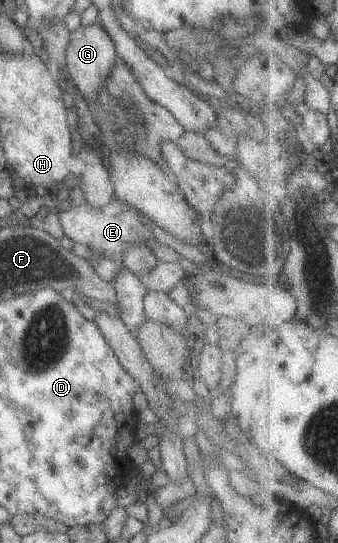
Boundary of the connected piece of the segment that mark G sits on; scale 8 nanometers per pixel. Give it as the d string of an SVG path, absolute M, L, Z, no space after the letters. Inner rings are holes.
M95 22L92 26L79 26L76 30L68 33L68 44L65 48L66 76L72 80L76 90L81 94L80 98L88 106L99 91L99 87L107 80L115 63L114 47L110 42L105 30Z

